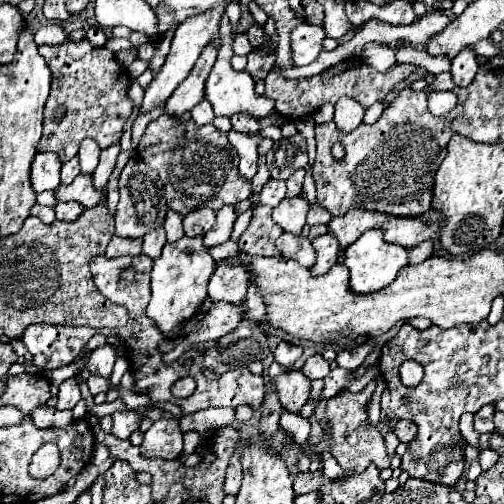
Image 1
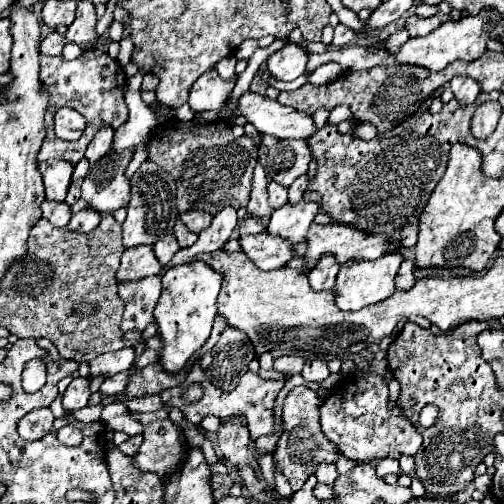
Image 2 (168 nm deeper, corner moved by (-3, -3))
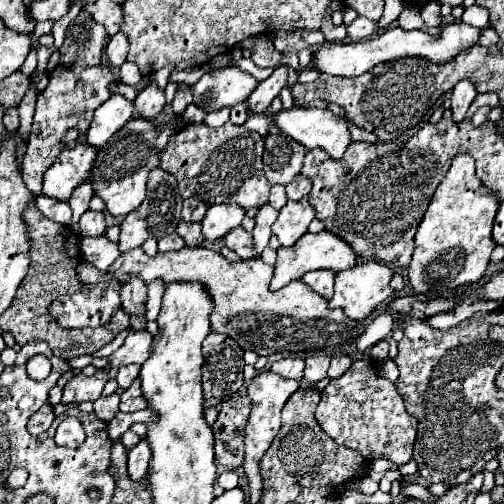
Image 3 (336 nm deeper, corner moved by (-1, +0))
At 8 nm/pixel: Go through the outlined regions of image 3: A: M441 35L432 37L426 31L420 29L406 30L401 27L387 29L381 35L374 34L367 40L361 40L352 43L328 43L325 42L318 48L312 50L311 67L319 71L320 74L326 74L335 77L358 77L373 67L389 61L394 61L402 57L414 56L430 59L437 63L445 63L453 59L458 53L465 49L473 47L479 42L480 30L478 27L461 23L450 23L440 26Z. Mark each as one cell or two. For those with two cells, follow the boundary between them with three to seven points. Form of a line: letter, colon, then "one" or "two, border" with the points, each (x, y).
A: one

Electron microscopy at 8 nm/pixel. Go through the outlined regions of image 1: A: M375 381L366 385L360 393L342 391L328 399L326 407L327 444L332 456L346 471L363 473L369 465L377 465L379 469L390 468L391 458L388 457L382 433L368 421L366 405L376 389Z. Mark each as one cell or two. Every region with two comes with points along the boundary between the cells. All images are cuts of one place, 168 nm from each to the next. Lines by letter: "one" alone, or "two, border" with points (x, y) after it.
A: one

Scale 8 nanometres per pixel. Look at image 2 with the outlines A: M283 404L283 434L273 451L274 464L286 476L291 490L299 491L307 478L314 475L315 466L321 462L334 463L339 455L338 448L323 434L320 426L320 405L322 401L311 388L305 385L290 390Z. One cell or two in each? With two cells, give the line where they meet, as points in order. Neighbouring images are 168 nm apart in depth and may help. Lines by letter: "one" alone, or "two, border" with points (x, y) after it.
A: one

